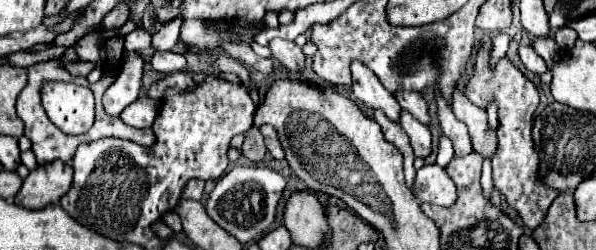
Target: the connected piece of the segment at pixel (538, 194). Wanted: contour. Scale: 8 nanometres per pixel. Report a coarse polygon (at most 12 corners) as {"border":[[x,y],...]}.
{"border":[[478,50],[466,96],[500,106],[494,188],[526,228],[542,224],[554,188],[532,142],[536,86],[508,58]]}

